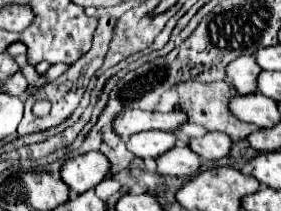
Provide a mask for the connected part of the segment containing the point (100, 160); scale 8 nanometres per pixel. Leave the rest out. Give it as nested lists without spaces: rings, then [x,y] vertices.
[[[89,152],[67,160],[61,168],[61,178],[75,194],[83,194],[105,180],[109,176],[109,170],[111,162],[105,154]]]

